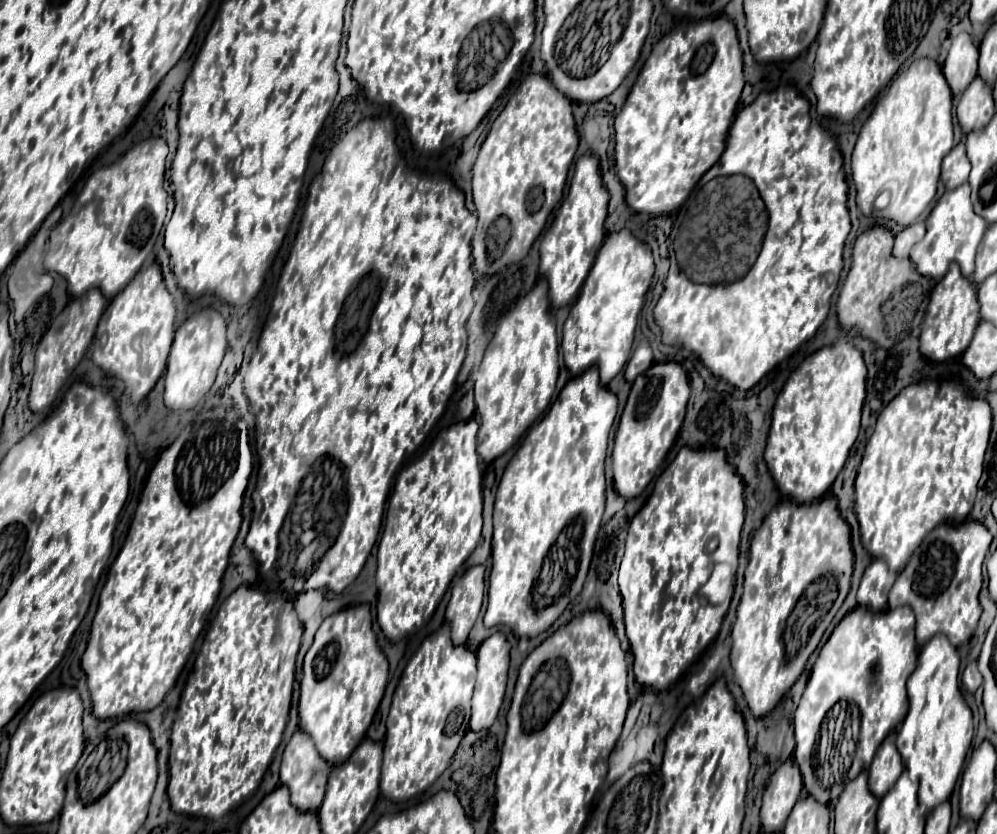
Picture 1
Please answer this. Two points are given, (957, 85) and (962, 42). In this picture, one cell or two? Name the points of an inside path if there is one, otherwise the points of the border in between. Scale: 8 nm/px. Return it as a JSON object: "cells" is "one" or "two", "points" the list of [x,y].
{"cells":"one","points":[[956,63]]}

